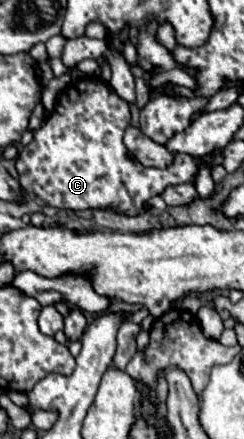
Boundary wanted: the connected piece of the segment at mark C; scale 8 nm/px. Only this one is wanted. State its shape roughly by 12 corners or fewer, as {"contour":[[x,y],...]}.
{"contour":[[72,80],[16,158],[22,188],[62,210],[118,206],[196,176],[132,162],[130,104]]}

